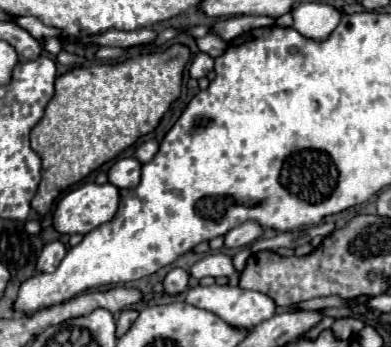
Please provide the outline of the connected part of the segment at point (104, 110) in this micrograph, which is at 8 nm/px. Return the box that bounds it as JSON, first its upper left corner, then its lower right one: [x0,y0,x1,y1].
[31,45,189,215]

